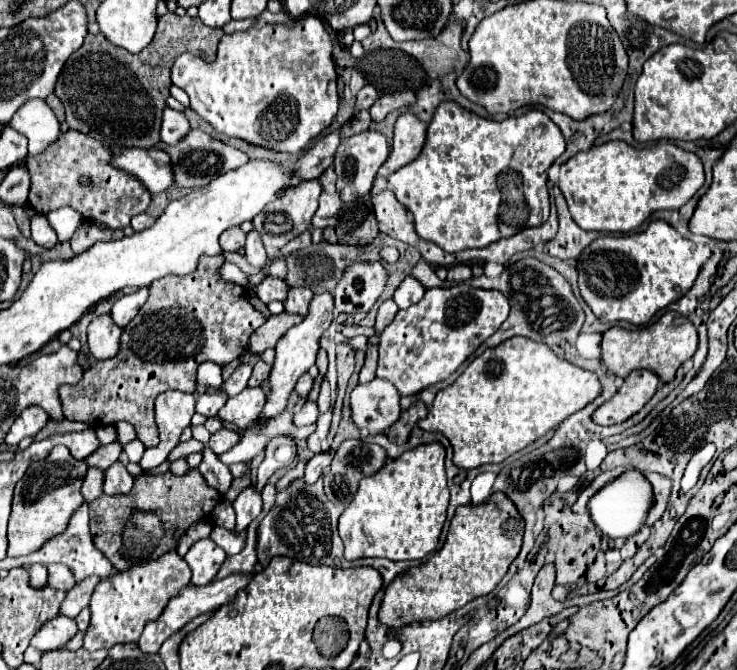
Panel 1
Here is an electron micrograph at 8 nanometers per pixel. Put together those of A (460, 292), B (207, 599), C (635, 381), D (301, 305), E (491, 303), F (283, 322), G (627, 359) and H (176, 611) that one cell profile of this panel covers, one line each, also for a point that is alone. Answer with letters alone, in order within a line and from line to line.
A E
B H
C
D
F
G

